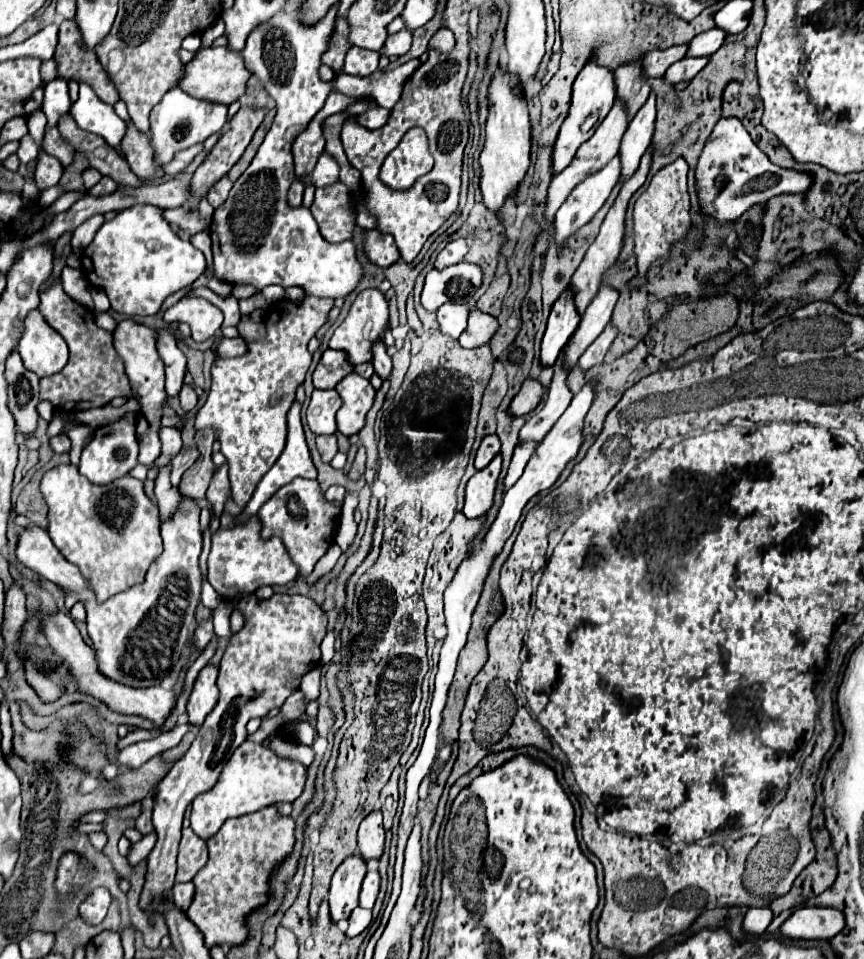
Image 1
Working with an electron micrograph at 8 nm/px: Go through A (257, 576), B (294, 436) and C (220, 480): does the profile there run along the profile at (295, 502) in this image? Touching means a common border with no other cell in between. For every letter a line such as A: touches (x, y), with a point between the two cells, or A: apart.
A: touches (281, 541)
B: touches (284, 485)
C: apart

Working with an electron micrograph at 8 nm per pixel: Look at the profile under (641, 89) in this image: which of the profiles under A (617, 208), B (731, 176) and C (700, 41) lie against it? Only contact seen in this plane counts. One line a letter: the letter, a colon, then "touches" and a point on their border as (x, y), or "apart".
A: apart
B: apart
C: apart

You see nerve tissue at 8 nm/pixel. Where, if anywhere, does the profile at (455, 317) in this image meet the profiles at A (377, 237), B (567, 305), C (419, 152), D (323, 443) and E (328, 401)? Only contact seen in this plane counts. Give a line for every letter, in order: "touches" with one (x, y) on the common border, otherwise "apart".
A: apart
B: apart
C: apart
D: apart
E: apart

